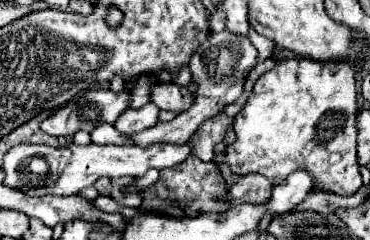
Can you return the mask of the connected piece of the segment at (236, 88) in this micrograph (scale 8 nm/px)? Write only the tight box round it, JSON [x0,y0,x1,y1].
[129,30,257,148]

